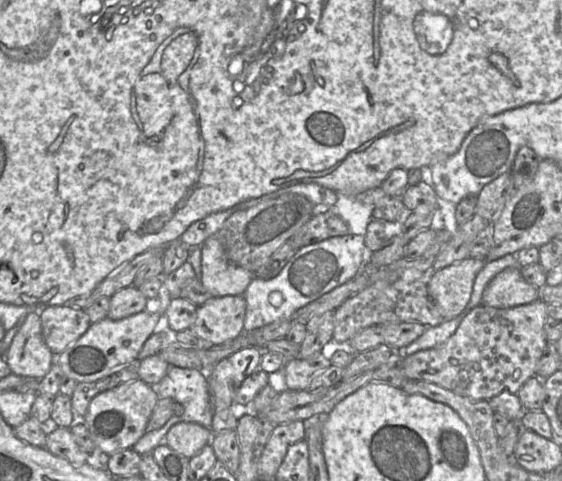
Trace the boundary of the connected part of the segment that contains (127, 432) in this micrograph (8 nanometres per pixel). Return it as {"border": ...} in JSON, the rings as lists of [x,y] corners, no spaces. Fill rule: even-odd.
{"border":[[[141,379],[118,385],[96,395],[82,418],[96,447],[112,455],[118,451],[132,448],[147,432],[146,427],[153,409],[159,400],[151,386]]]}

